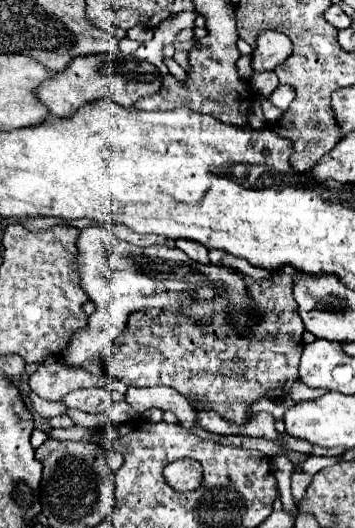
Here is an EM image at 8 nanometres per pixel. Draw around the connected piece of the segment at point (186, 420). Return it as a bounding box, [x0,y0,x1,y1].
[127,386,197,426]

